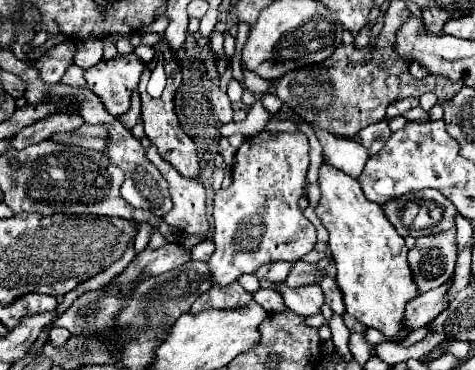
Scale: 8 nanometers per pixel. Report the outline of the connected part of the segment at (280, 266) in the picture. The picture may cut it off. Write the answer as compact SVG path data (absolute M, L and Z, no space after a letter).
M267 263L263 267L259 267L259 271L255 271L259 281L271 281L271 283L283 283L283 279L287 277L291 263Z

